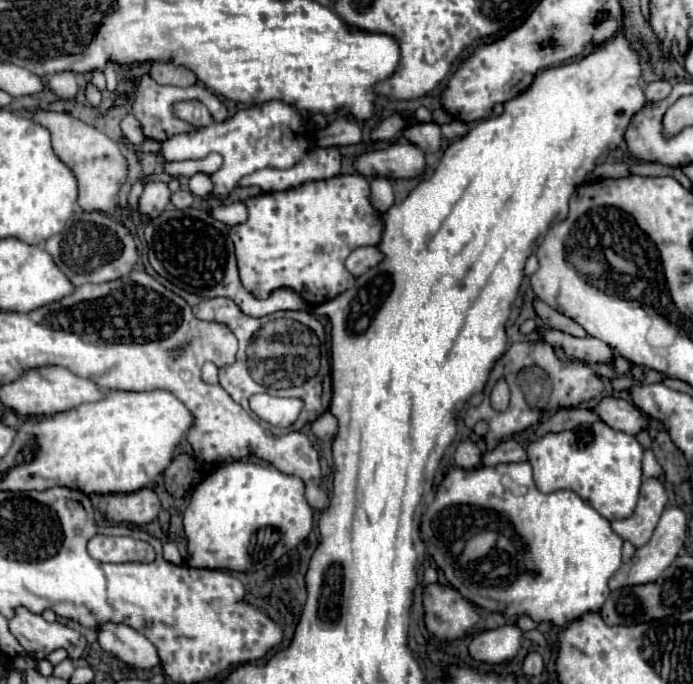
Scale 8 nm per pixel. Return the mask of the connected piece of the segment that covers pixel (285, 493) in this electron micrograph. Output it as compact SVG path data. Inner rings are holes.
M228 462L218 466L204 478L190 498L184 511L184 532L189 557L185 561L192 568L220 568L230 572L254 572L274 566L288 548L294 550L312 530L314 514L304 498L304 484L296 476L282 474L274 466L252 462Z

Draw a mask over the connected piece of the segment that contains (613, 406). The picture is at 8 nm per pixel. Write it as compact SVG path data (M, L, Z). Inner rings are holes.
M602 398L592 412L610 428L622 430L628 434L638 434L648 426L648 420L626 400L622 398Z

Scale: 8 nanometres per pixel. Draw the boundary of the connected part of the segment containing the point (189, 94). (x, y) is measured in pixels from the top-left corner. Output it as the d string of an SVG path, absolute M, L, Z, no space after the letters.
M144 76L140 86L138 86L138 92L136 92L136 98L134 98L134 104L132 104L132 112L134 116L140 120L142 124L142 130L144 130L144 136L146 138L152 138L152 140L158 140L160 138L160 132L164 132L166 136L174 136L174 134L180 134L182 132L182 120L174 116L172 112L172 106L176 102L184 102L184 100L200 100L202 104L206 104L206 108L210 110L212 118L214 120L226 120L228 118L228 110L226 106L218 100L216 94L212 94L204 84L194 84L190 88L174 88L174 86L160 86L156 84L150 76Z

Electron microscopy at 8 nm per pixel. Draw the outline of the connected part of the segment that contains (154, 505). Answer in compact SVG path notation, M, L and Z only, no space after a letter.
M142 488L132 494L92 494L94 508L112 522L130 522L130 524L150 524L160 512L160 500L154 490Z

